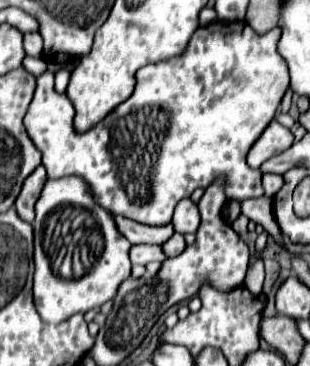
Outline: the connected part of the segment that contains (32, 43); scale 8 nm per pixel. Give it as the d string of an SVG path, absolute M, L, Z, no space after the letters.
M26 32L24 34L24 50L28 56L34 56L34 58L44 58L44 52L42 52L42 36L40 34L32 34L32 32Z

